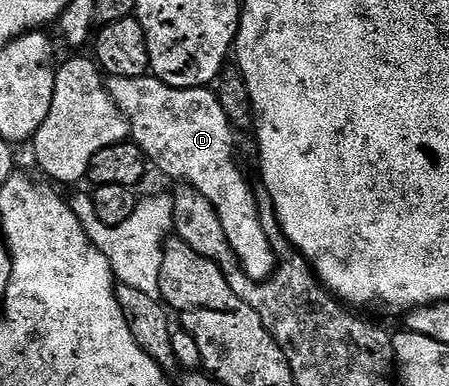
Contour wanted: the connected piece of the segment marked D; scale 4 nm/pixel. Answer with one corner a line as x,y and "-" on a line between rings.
147,76
144,78
112,78
107,77
105,79
106,91
112,96
112,100
116,104
116,108
120,108
120,112
128,120
130,125
130,138
140,147
143,152
146,153
146,161
151,167
154,166
162,174
167,174
170,178
175,178
173,181
178,184
185,184
196,188
200,192
200,196
204,196
204,200
208,200
208,204
212,206
216,212
216,216
220,218
220,228
224,230
224,236
228,240
230,245
230,251
236,256
236,260
242,265
242,270
250,277
254,282
265,282
270,277
272,271
274,271
274,253
272,248
268,244
268,240
264,236
264,228
262,227
262,214
260,209
258,210
258,204
254,200
254,194
250,191
250,182
242,175
242,170
238,167
238,158
234,155
234,137
236,137
236,131
231,126
228,116
224,116
224,108
220,108
220,100
217,93
213,89
203,88
197,86
196,88
176,88
175,86
169,86
164,84
158,78
153,76

